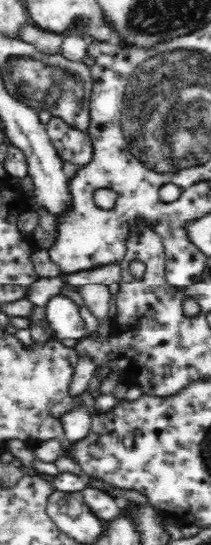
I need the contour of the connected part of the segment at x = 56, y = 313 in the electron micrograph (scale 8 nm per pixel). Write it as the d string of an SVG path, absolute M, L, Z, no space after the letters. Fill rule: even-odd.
M55 294L49 298L49 302L45 304L45 322L47 328L53 330L53 336L56 340L79 340L85 335L85 320L81 318L80 307L73 300L63 294Z

